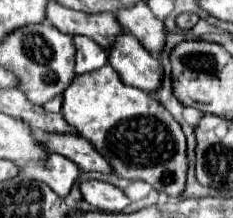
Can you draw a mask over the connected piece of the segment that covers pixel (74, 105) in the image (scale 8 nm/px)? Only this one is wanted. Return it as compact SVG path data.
M104 65L98 71L78 75L66 89L62 115L78 135L88 139L94 149L114 167L114 175L124 179L142 179L156 191L180 197L186 183L186 137L174 117L152 93L124 85L118 73Z

